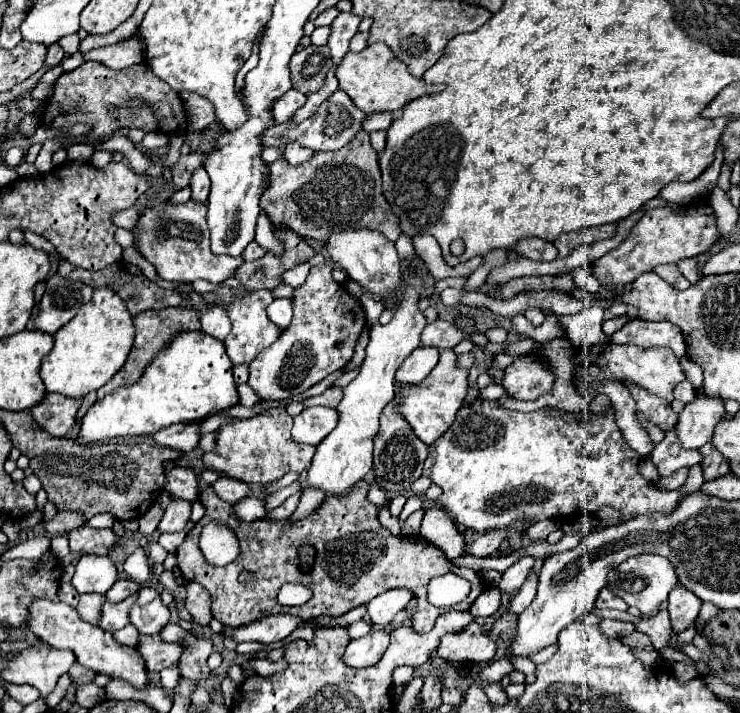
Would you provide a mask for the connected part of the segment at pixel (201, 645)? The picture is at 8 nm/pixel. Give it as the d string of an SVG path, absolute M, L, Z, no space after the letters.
M189 633L185 639L181 639L181 659L179 659L179 673L181 677L189 681L205 681L211 675L211 669L207 667L207 657L213 651L213 641L201 633Z

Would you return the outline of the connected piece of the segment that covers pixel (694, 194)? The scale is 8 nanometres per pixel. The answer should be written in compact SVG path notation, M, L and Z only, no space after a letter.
M723 147L715 149L717 157L715 161L693 181L681 183L681 181L671 181L663 191L661 197L669 203L677 203L677 205L691 205L697 199L701 199L703 195L709 195L713 191L713 187L717 185L717 177L721 173L721 165L723 165Z

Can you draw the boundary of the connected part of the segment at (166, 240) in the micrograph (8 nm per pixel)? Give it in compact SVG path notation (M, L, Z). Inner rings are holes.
M151 197L149 205L137 221L139 253L157 269L157 275L167 281L193 283L207 279L215 285L233 277L243 263L243 257L233 259L227 255L213 255L207 227L207 205L189 199L187 203L171 203L171 199Z

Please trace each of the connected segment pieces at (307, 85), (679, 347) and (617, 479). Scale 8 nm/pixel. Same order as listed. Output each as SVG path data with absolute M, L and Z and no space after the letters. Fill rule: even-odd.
M309 45L303 51L297 51L293 55L289 67L291 67L293 89L309 95L323 85L325 75L331 67L329 47Z
M631 319L617 333L611 335L613 343L631 343L637 347L671 347L677 357L685 357L685 339L681 329L669 321L641 321Z
M483 401L471 403L471 407L461 407L453 427L429 447L429 457L423 467L423 475L443 489L443 495L437 499L439 507L445 507L445 511L459 525L477 533L509 527L511 521L519 517L543 521L555 515L569 516L575 511L595 513L603 505L621 509L625 515L623 521L637 515L649 515L653 511L671 513L679 503L679 491L669 491L669 495L665 495L653 483L641 477L637 471L641 457L621 435L615 423L613 407L607 407L605 413L599 415L589 403L581 415L583 417L561 419L547 415L545 409L517 413L505 409L499 405L499 401Z

